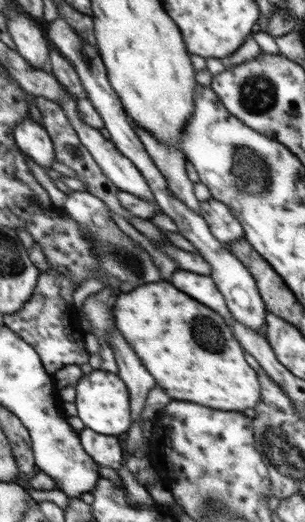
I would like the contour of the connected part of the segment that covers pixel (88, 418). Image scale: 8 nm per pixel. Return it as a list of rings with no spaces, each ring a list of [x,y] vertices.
[[[93,370],[89,375],[82,375],[76,384],[74,403],[78,410],[77,416],[85,427],[99,434],[119,436],[132,426],[128,388],[119,375],[103,370]]]

